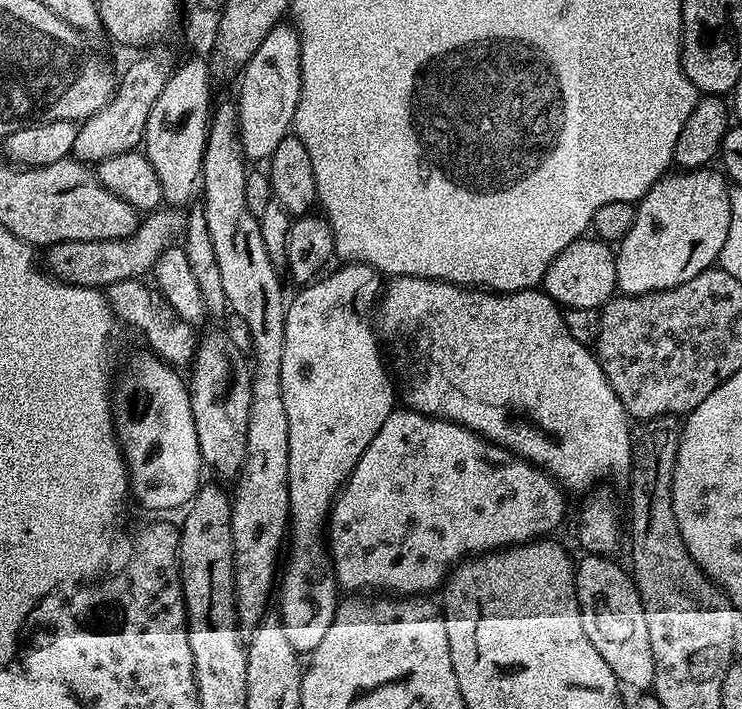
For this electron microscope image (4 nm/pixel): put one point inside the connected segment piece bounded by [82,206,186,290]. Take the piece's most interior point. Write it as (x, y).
(133, 257)

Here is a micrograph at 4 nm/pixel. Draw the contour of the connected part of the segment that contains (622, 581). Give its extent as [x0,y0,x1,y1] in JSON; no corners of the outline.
[575,554,654,690]

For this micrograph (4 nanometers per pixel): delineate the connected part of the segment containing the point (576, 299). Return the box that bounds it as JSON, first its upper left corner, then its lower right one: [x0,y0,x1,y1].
[542,238,617,309]

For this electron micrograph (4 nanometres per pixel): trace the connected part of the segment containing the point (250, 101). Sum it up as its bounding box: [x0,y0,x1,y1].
[234,22,302,161]

